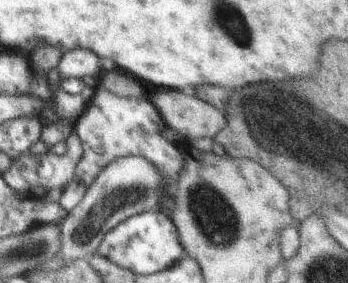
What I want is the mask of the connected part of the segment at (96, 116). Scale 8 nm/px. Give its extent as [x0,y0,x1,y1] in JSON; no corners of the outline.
[75,85,186,204]

